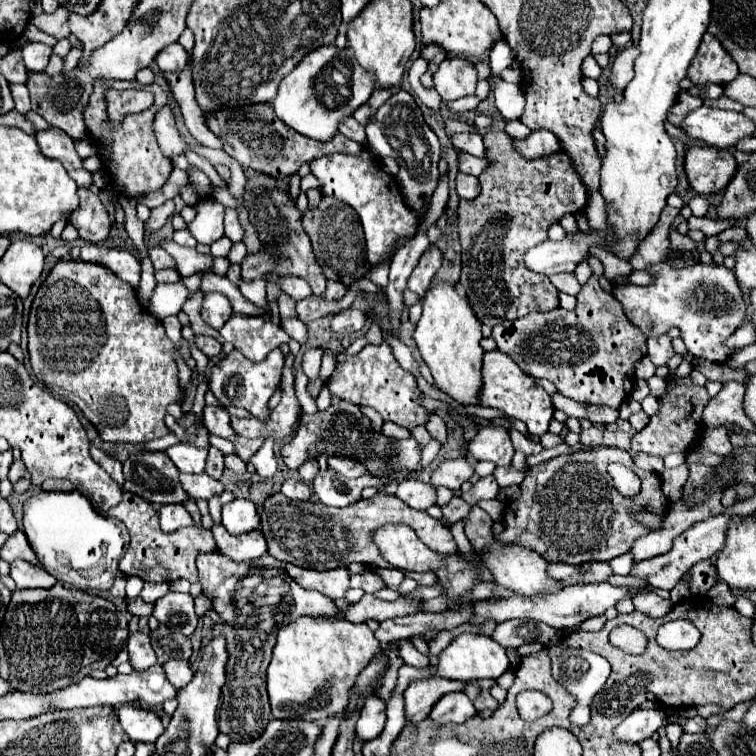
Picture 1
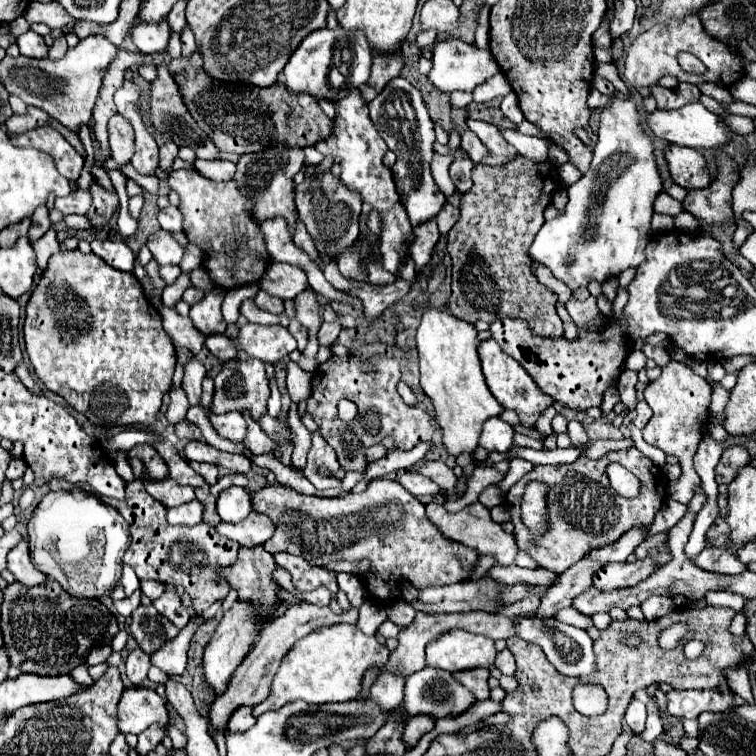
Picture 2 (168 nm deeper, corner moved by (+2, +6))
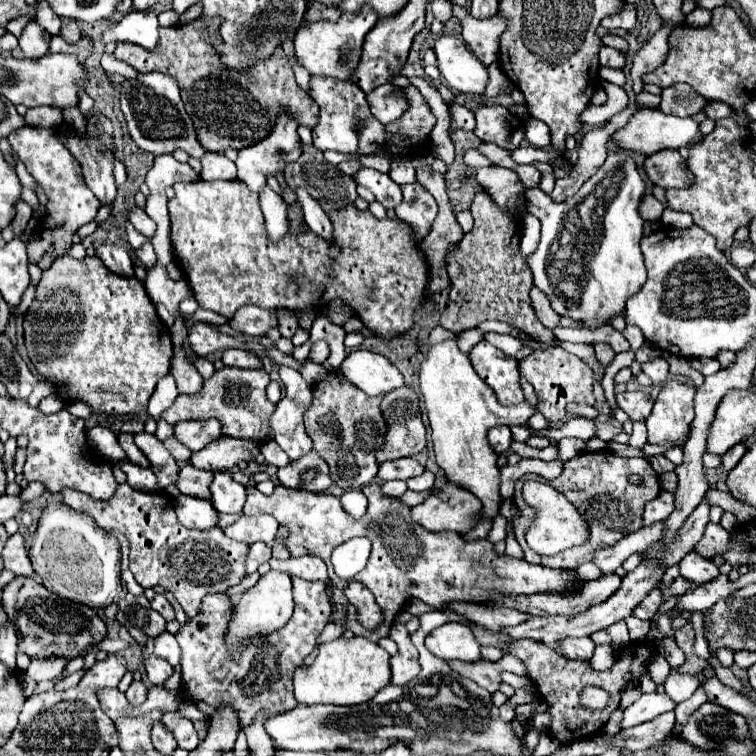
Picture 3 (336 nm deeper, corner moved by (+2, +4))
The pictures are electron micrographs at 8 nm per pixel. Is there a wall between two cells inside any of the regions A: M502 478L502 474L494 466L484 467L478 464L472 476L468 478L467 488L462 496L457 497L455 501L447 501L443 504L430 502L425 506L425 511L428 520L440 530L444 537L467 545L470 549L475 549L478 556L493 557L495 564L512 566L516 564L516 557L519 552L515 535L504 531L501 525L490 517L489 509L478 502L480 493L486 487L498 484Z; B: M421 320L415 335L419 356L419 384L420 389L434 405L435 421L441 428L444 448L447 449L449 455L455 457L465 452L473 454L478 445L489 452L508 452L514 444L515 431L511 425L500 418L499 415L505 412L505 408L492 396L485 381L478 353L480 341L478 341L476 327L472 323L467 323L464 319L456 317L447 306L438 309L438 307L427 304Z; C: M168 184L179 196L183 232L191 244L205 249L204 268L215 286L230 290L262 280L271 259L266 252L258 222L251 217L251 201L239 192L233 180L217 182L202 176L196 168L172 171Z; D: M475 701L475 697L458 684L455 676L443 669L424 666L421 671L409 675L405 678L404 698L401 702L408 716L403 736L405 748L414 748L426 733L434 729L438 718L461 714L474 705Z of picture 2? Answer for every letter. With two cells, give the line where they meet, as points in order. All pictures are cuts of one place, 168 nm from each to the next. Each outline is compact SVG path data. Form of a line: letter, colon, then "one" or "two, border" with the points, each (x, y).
A: two, border (477, 502), (472, 502), (456, 512), (447, 509), (443, 503)
B: two, border (498, 416), (490, 416), (482, 424), (478, 437), (479, 444)
C: one
D: two, border (408, 717), (414, 713), (426, 711), (431, 711), (438, 717)

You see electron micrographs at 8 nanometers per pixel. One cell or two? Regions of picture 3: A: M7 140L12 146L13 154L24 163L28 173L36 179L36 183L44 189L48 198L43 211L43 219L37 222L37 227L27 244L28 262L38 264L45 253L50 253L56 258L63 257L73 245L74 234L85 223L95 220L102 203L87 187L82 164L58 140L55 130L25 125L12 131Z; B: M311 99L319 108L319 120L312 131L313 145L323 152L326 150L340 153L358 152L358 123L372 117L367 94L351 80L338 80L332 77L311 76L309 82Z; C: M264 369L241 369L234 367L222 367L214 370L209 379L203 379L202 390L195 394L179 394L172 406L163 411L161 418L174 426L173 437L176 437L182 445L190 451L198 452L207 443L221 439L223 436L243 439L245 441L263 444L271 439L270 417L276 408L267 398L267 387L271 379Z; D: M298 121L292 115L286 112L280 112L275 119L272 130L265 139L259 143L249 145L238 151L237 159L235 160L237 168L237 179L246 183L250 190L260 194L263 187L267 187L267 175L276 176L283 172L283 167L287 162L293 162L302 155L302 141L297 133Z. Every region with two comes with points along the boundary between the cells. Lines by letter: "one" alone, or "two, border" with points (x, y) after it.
A: one
B: one
C: two, border (172, 425), (179, 420), (213, 417), (218, 421), (223, 435)
D: one

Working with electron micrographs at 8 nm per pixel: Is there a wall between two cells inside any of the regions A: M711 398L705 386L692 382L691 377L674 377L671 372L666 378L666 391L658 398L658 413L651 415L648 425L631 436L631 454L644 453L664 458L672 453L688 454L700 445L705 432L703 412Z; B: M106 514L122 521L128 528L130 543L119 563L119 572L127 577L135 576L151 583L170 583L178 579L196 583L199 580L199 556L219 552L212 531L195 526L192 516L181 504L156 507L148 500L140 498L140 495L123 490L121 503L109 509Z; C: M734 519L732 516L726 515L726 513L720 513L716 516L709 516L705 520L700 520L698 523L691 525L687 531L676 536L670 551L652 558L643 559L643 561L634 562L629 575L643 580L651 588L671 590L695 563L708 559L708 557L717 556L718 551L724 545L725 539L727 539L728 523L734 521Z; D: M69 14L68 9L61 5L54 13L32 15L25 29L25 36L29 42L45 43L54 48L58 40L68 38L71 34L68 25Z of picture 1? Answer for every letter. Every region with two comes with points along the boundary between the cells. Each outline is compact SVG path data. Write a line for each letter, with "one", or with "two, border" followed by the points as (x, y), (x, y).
A: one
B: two, border (156, 507), (159, 527), (162, 530), (170, 532), (186, 526), (194, 526)
C: one
D: two, border (30, 22), (43, 32), (50, 34), (57, 41)

